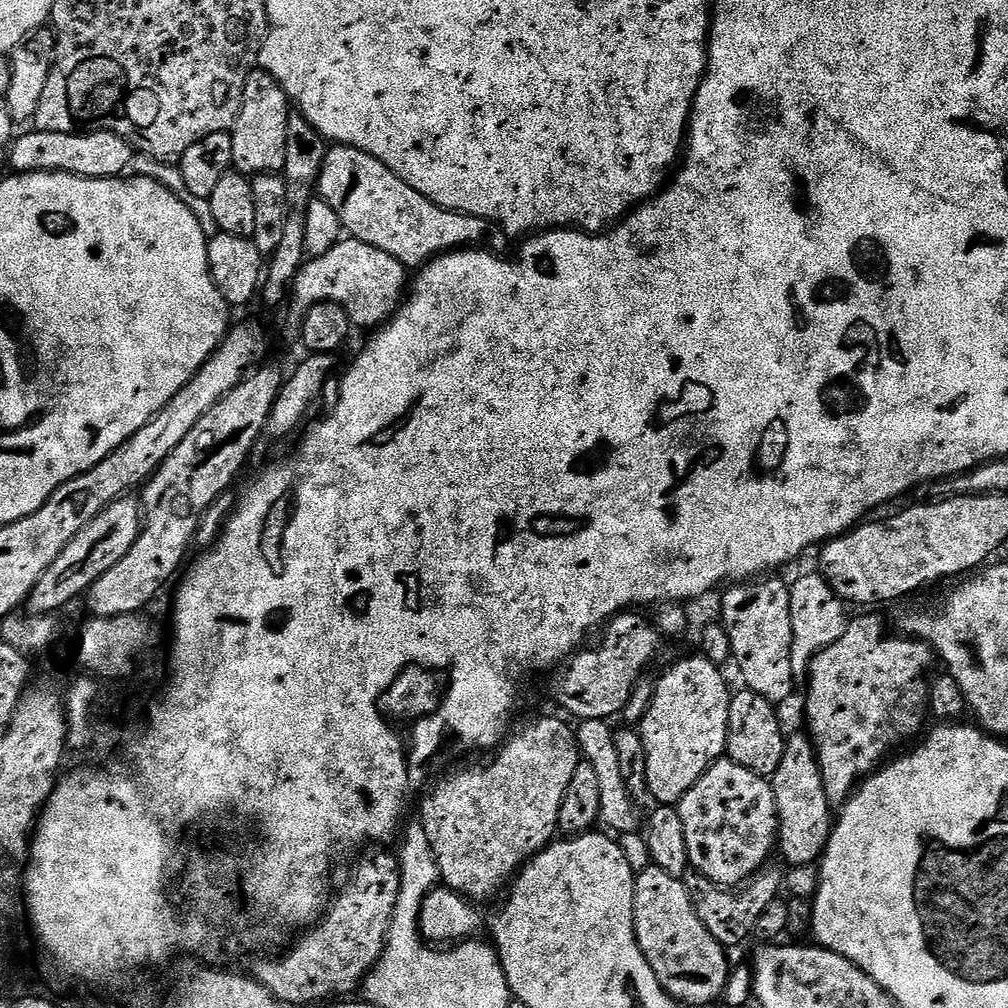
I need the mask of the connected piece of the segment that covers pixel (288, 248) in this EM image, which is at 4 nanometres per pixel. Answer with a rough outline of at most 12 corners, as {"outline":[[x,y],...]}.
{"outline":[[299,114],[286,126],[288,195],[282,242],[262,300],[283,305],[306,259],[306,210],[329,141]]}

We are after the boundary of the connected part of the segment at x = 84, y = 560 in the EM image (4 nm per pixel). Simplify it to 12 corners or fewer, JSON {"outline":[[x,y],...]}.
{"outline":[[131,495],[74,534],[28,596],[52,616],[118,566],[140,537]]}

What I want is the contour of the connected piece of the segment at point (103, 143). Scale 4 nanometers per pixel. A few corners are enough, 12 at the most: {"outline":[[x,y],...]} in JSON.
{"outline":[[109,132],[17,135],[11,171],[120,178],[134,149]]}

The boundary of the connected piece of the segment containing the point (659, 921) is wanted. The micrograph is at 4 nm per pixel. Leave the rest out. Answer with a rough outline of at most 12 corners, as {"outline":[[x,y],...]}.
{"outline":[[636,877],[634,930],[681,1005],[719,1001],[729,953],[683,879]]}

